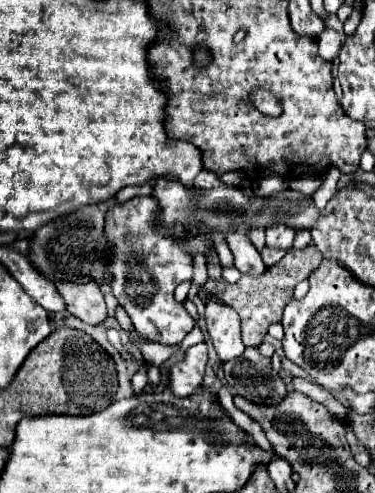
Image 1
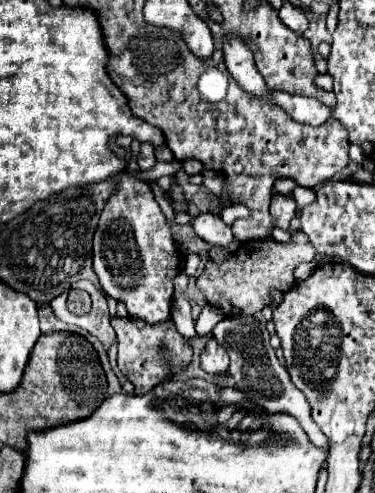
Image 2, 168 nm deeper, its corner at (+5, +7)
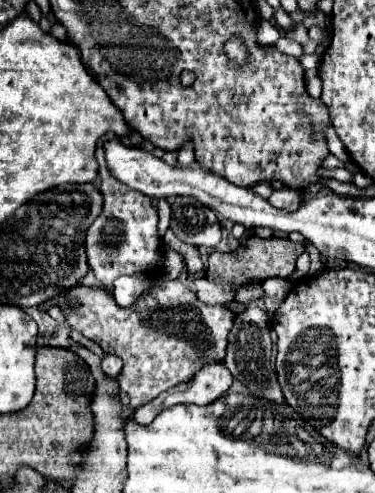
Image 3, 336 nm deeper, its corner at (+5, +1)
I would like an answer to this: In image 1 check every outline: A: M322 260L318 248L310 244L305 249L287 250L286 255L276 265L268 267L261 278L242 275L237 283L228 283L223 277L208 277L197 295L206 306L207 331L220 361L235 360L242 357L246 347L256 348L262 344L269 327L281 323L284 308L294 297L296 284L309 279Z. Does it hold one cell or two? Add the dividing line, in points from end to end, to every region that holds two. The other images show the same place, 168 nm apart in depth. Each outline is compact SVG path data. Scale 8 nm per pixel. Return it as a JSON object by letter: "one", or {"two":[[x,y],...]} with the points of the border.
{"A":{"two":[[204,303],[209,299],[216,299],[228,305],[238,315],[240,338],[245,347]]}}

